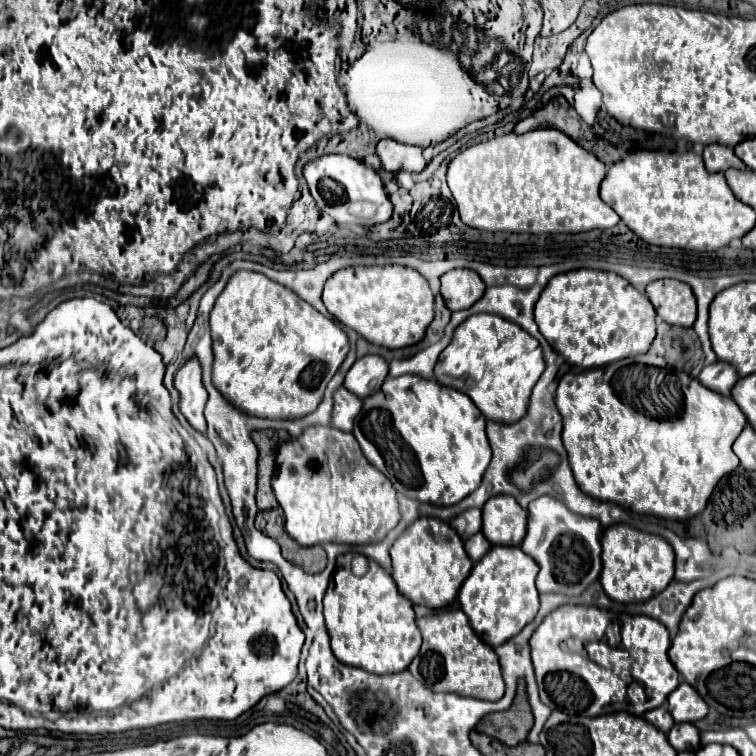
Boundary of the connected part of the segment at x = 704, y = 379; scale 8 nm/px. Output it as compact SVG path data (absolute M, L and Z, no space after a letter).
M714 362L714 364L702 368L698 380L702 384L706 384L710 390L718 392L718 394L730 396L730 390L736 384L738 374L736 374L736 370L730 364L726 364L726 362Z

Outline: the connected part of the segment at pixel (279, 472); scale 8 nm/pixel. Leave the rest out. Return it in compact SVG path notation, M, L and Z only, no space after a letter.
M310 426L298 438L294 438L290 442L284 442L278 448L278 454L276 454L276 474L274 474L274 480L272 480L272 488L274 488L274 494L276 494L276 498L278 498L278 502L280 502L282 510L284 510L284 526L286 526L286 532L300 546L314 546L314 544L324 544L324 542L342 542L342 544L366 544L366 542L370 544L370 542L380 542L400 522L400 508L398 508L398 500L396 500L396 490L390 486L390 480L386 480L382 476L382 472L378 472L366 460L366 456L362 454L362 448L356 442L354 434L342 432L342 430L334 428L334 426Z

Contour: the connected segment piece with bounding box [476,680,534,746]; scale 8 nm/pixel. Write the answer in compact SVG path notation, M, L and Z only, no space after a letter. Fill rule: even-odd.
M520 680L512 706L504 712L494 712L484 716L476 724L476 730L504 742L506 746L516 746L526 740L532 724L534 724L534 718L526 696L526 682Z

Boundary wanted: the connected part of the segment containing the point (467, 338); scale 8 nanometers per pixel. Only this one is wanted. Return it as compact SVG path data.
M474 314L454 330L450 344L438 356L434 378L470 396L486 420L512 424L526 414L532 388L542 372L542 348L534 336L502 316Z

